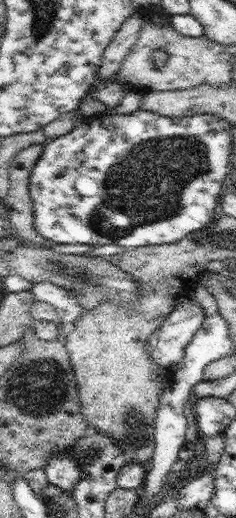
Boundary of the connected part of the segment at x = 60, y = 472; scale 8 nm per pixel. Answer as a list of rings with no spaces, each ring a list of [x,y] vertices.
[[[61,451],[48,461],[48,465],[44,467],[44,474],[48,478],[49,485],[56,485],[65,493],[72,494],[74,486],[82,477],[80,475],[82,469],[72,454]]]

